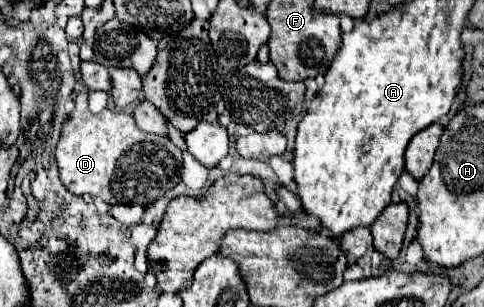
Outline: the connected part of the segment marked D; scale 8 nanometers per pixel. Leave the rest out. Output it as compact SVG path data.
M83 91L83 93L77 93L77 97L75 97L75 111L69 113L69 119L65 121L65 125L63 125L63 129L61 129L61 139L59 139L57 149L55 149L55 159L57 159L57 165L59 165L59 177L61 177L63 185L65 185L71 193L75 193L75 195L85 195L85 193L89 193L91 197L101 197L101 199L107 201L107 203L125 203L125 205L133 205L133 203L137 203L137 205L149 205L149 203L157 201L163 193L171 191L171 189L181 181L181 171L183 171L181 151L179 151L167 137L143 133L143 131L135 125L135 119L133 119L131 113L115 113L115 111L111 111L111 109L105 109L105 111L101 111L99 115L93 115L93 113L89 111L87 93L85 93L85 91Z

